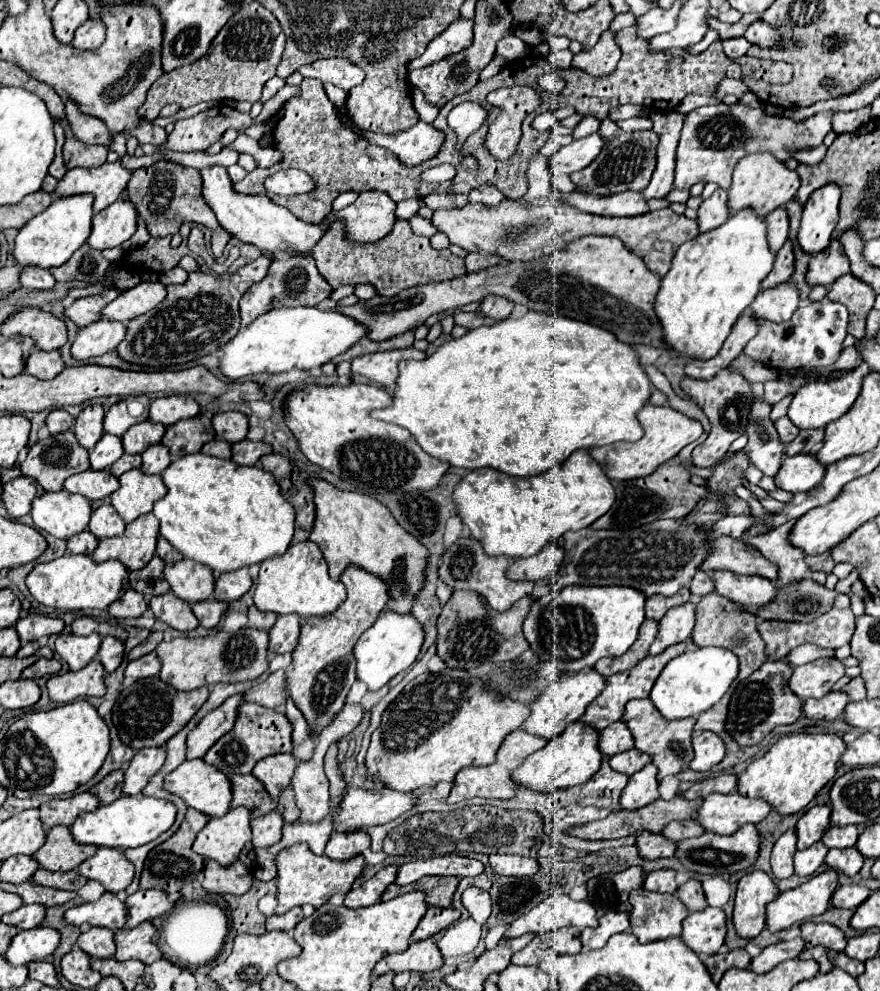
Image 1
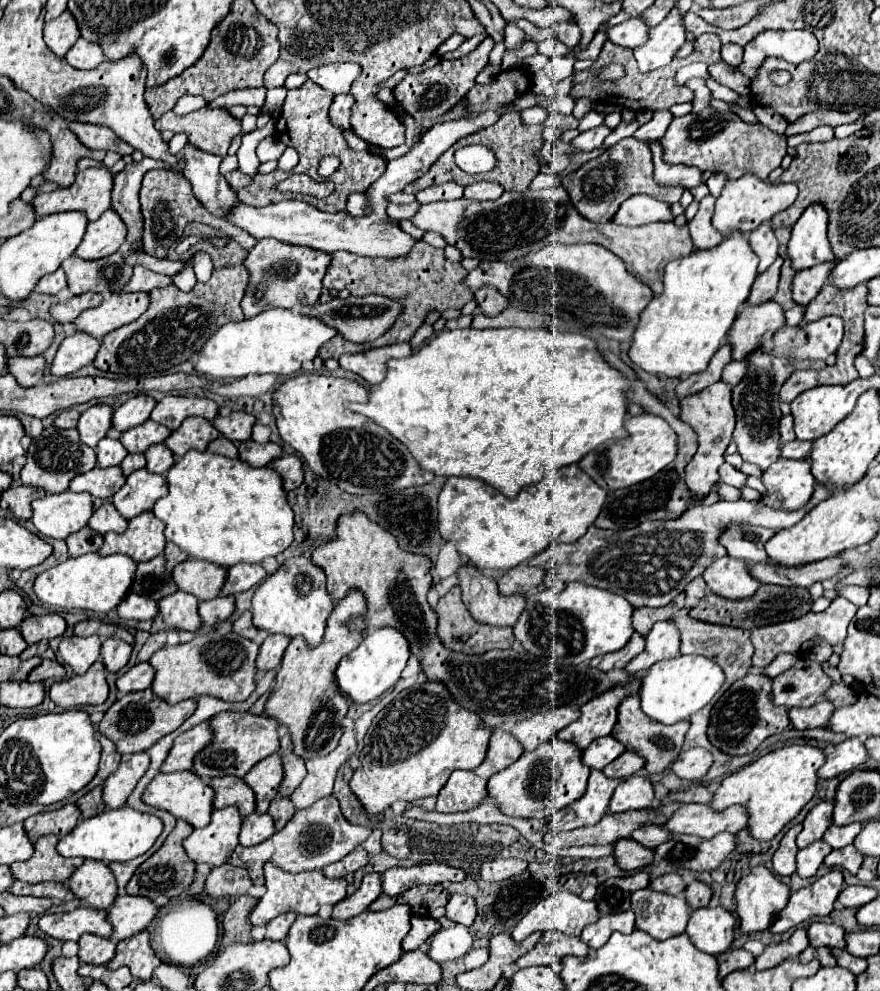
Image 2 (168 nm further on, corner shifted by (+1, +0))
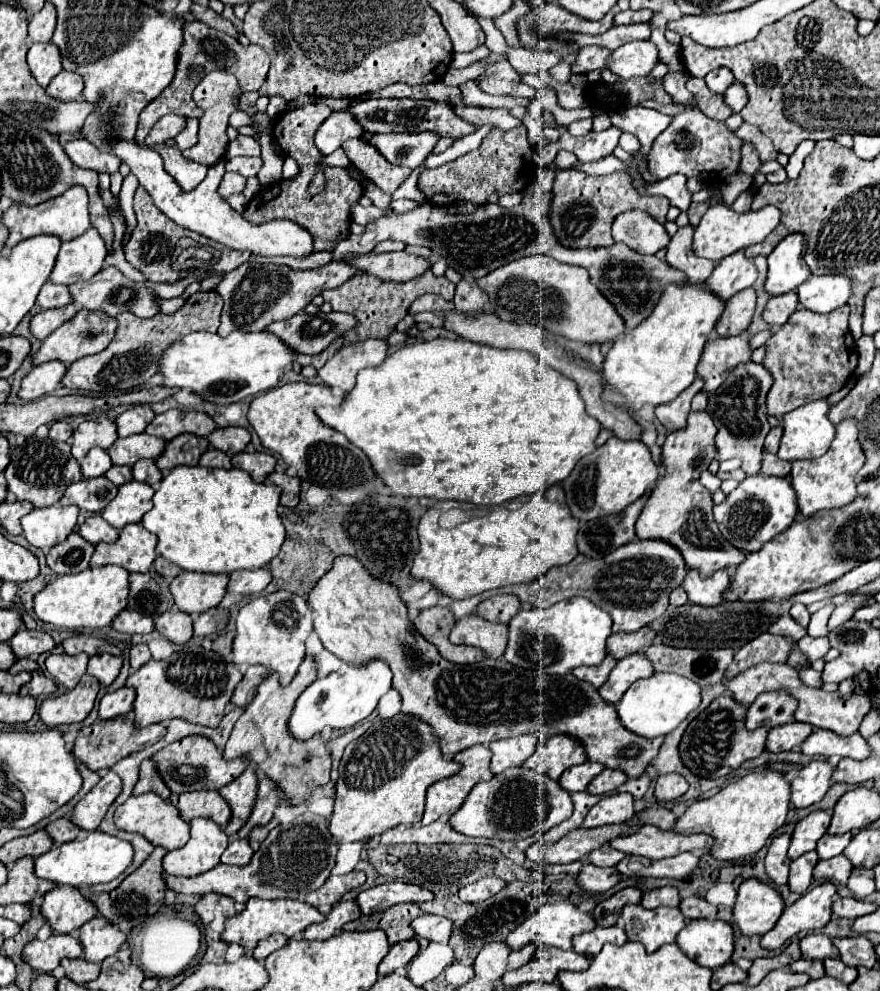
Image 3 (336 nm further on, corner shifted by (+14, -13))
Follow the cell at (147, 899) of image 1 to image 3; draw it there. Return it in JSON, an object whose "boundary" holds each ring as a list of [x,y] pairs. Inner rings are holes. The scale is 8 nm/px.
{"boundary":[[[96,916],[82,926],[78,940],[84,946],[86,960],[102,962],[104,958],[112,956],[126,942],[126,932],[110,924],[108,918]]]}

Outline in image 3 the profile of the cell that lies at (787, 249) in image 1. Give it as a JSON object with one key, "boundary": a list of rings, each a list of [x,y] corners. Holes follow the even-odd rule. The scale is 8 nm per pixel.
{"boundary":[[[746,288],[734,294],[732,300],[726,302],[726,310],[720,322],[716,324],[718,336],[730,336],[730,334],[744,332],[752,322],[754,308],[756,308],[756,290],[754,288]]]}

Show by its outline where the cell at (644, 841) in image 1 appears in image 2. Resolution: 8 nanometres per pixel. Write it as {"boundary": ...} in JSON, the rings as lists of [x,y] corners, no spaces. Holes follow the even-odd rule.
{"boundary":[[[621,839],[613,847],[613,857],[619,869],[623,871],[635,871],[641,867],[647,867],[653,863],[653,849],[647,849],[631,839]]]}

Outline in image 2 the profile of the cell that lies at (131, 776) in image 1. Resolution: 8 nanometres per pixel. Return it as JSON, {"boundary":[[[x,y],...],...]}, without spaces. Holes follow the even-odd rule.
{"boundary":[[[133,753],[129,759],[123,757],[117,771],[103,785],[103,803],[109,809],[119,809],[125,805],[129,793],[135,789],[137,781],[149,767],[147,753]]]}

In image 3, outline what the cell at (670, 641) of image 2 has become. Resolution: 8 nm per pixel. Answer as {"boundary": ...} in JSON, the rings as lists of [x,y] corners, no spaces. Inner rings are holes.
{"boundary":[[[636,652],[636,654],[630,654],[622,660],[618,660],[616,668],[612,670],[608,682],[598,688],[598,692],[602,694],[604,700],[616,704],[618,698],[630,688],[630,684],[638,678],[648,678],[650,674],[654,674],[654,666],[652,662],[646,658],[646,654],[642,652]]]}

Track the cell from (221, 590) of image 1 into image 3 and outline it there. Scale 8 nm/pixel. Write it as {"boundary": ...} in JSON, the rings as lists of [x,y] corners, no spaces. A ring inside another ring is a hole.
{"boundary":[[[236,570],[230,574],[228,582],[228,594],[242,594],[252,596],[262,592],[270,584],[270,572],[268,570]]]}

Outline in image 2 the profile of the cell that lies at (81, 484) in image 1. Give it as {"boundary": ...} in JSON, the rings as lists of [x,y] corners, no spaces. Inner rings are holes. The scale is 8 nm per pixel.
{"boundary":[[[95,467],[87,473],[77,475],[71,481],[73,491],[87,491],[93,497],[101,497],[101,499],[113,497],[123,485],[125,485],[125,475],[119,467],[107,467],[107,469]]]}

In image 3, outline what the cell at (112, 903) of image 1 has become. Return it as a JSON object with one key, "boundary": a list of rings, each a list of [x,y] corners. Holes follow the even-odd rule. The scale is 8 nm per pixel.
{"boundary":[[[52,934],[46,940],[32,940],[24,946],[22,956],[36,972],[52,972],[62,958],[80,958],[84,948],[70,934]]]}

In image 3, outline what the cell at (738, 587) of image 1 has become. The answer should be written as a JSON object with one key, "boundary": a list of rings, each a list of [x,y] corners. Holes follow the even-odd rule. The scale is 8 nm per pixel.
{"boundary":[[[690,570],[682,582],[682,588],[692,604],[718,606],[718,602],[724,602],[724,592],[730,588],[730,574],[728,570],[718,570],[716,574],[702,578],[698,570]]]}

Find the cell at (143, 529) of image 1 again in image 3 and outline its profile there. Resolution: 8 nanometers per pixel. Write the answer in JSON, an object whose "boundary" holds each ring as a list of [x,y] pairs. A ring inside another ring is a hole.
{"boundary":[[[128,524],[114,544],[96,544],[90,566],[116,564],[128,572],[148,572],[156,558],[156,538],[142,524]]]}

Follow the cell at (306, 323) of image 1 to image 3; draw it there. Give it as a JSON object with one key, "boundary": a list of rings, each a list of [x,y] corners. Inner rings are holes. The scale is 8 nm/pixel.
{"boundary":[[[234,330],[226,338],[212,332],[194,332],[166,350],[160,362],[160,372],[164,374],[164,384],[170,388],[192,388],[208,402],[232,404],[274,388],[294,358],[296,352],[268,330]]]}

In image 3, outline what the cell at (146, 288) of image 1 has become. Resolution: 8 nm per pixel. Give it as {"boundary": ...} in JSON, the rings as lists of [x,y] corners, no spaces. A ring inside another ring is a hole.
{"boundary":[[[80,310],[72,320],[62,324],[56,332],[52,332],[42,342],[42,348],[34,356],[34,364],[42,364],[42,362],[48,362],[48,360],[60,360],[60,362],[70,366],[74,360],[78,360],[82,356],[98,354],[110,344],[110,340],[116,334],[116,328],[118,328],[116,318],[106,316],[106,312],[102,312],[102,310],[96,310],[96,312],[94,310]]]}

